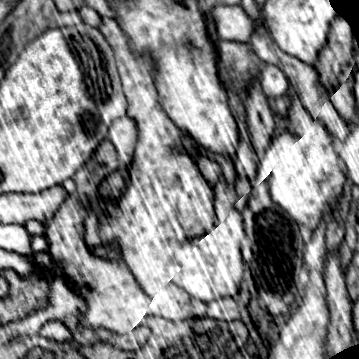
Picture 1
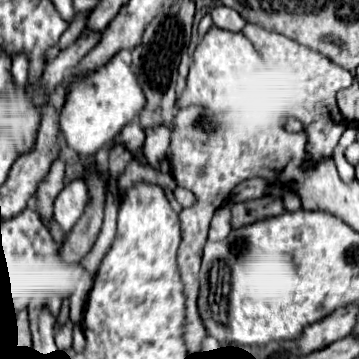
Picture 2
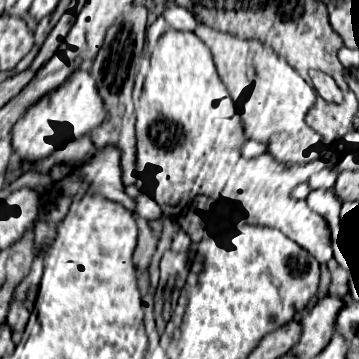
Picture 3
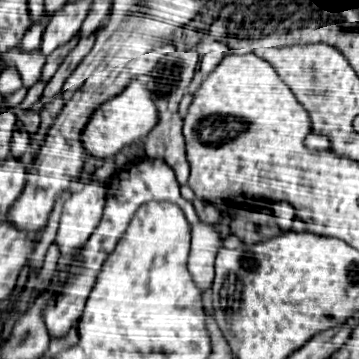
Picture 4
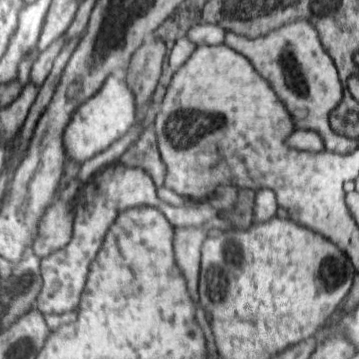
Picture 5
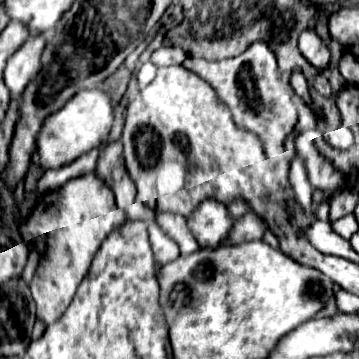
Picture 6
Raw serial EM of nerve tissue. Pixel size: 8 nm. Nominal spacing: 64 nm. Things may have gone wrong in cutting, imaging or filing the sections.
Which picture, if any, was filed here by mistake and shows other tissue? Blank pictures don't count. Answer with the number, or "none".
none

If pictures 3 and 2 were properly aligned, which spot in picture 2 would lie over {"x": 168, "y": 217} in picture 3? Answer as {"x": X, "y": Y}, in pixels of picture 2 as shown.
{"x": 210, "y": 208}

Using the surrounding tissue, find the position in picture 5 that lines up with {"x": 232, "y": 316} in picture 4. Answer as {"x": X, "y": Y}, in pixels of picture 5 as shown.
{"x": 216, "y": 314}

